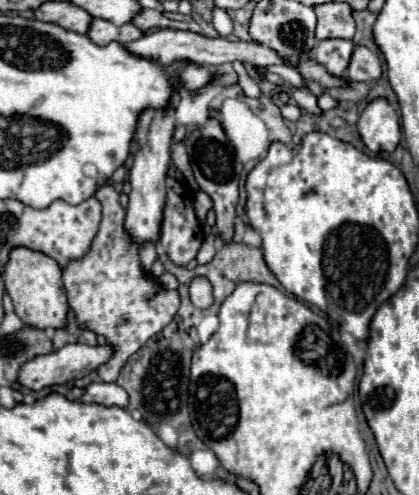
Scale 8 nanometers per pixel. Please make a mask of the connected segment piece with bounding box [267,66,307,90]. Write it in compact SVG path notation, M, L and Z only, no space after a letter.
M273 66L273 68L267 68L267 72L279 74L279 76L281 76L289 86L293 86L293 88L303 88L303 90L307 90L307 84L305 84L303 76L301 76L297 70L293 70L291 66Z

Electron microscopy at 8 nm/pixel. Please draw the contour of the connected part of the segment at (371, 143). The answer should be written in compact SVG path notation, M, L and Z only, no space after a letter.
M385 98L373 100L361 112L357 130L371 152L393 152L401 138L397 112Z

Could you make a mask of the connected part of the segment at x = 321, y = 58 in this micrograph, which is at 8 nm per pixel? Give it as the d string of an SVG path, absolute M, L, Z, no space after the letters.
M321 40L313 48L313 54L317 62L325 64L329 72L335 76L343 76L345 68L349 66L349 56L353 52L353 42L351 40Z

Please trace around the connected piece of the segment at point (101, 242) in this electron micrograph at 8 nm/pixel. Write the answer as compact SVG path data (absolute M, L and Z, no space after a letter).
M109 184L101 186L97 190L97 200L103 206L99 232L91 244L91 250L81 260L73 260L63 268L63 284L67 290L69 308L77 314L79 324L95 334L101 334L117 348L113 360L97 368L103 382L115 382L123 362L173 320L179 308L179 292L165 290L141 270L139 252L123 230L125 208L119 204L119 194L115 188Z

